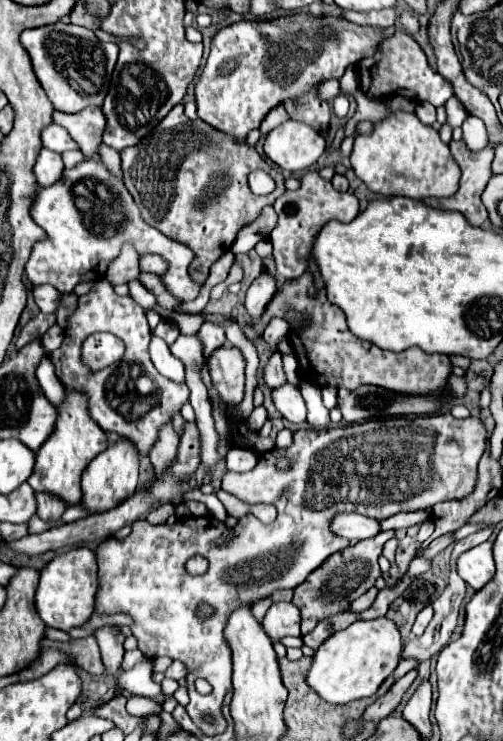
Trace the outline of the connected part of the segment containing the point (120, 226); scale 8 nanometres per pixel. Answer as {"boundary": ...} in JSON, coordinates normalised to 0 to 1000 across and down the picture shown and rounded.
{"boundary":[[[171,215],[155,225],[131,228],[115,247],[107,247],[103,252],[83,252],[76,258],[76,266],[72,266],[68,277],[64,277],[64,296],[91,312],[95,323],[80,325],[76,331],[68,331],[60,352],[52,355],[52,371],[56,371],[60,385],[72,387],[72,385],[99,382],[119,395],[139,395],[163,379],[195,379],[195,377],[203,377],[211,371],[215,358],[239,344],[243,331],[250,325],[258,325],[270,333],[278,347],[294,344],[294,341],[306,341],[306,344],[318,344],[334,355],[334,363],[330,363],[330,368],[318,371],[318,377],[326,382],[326,387],[350,404],[358,404],[358,406],[386,406],[386,401],[394,401],[398,385],[378,379],[374,348],[382,348],[382,344],[388,343],[362,328],[322,317],[310,306],[298,306],[294,301],[286,301],[282,293],[278,293],[274,277],[266,274],[262,263],[247,252],[247,244],[227,239],[227,255],[223,255],[223,239],[227,236],[207,225],[207,220],[199,215]]]}

